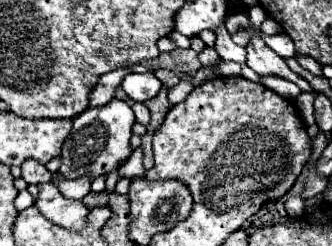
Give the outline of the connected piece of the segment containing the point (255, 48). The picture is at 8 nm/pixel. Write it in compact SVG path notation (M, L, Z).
M256 32L256 34L252 36L246 52L248 52L246 66L250 66L256 74L260 74L260 76L280 76L280 78L286 78L286 80L298 84L298 86L302 88L302 92L308 92L308 90L312 92L310 84L308 84L304 78L300 78L298 74L294 74L294 72L288 68L286 60L280 58L274 50L270 50L270 48L260 40L260 32Z

